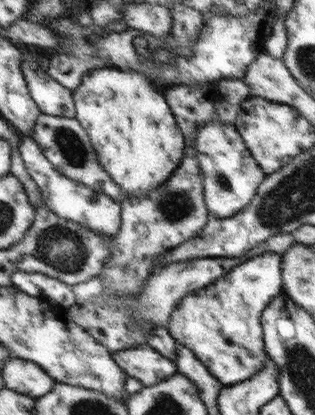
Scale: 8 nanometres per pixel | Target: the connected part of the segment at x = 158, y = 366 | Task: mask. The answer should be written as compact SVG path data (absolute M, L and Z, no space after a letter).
M148 344L112 353L115 361L129 376L138 379L143 386L157 385L160 381L179 373L179 363L176 360L166 358Z

